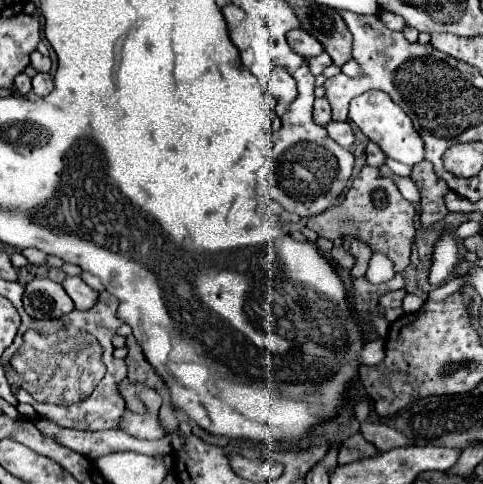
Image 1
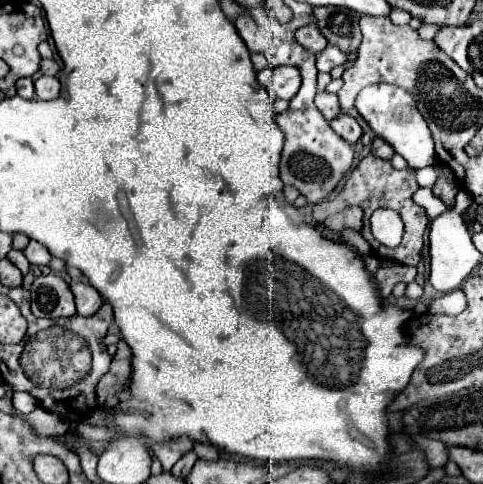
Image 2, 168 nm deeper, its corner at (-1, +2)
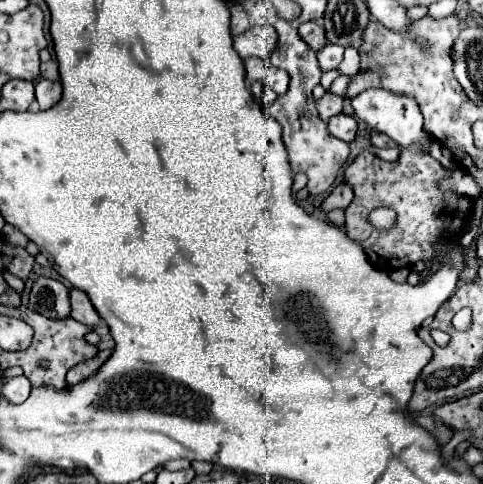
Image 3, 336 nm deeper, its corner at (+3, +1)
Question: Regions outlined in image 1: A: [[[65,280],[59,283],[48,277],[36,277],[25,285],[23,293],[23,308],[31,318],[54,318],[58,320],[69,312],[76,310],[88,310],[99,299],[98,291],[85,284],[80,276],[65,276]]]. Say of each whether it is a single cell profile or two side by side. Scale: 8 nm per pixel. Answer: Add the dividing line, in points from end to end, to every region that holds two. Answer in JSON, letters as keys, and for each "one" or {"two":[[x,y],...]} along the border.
{"A":{"two":[[61,282],[63,290],[75,307]]}}

